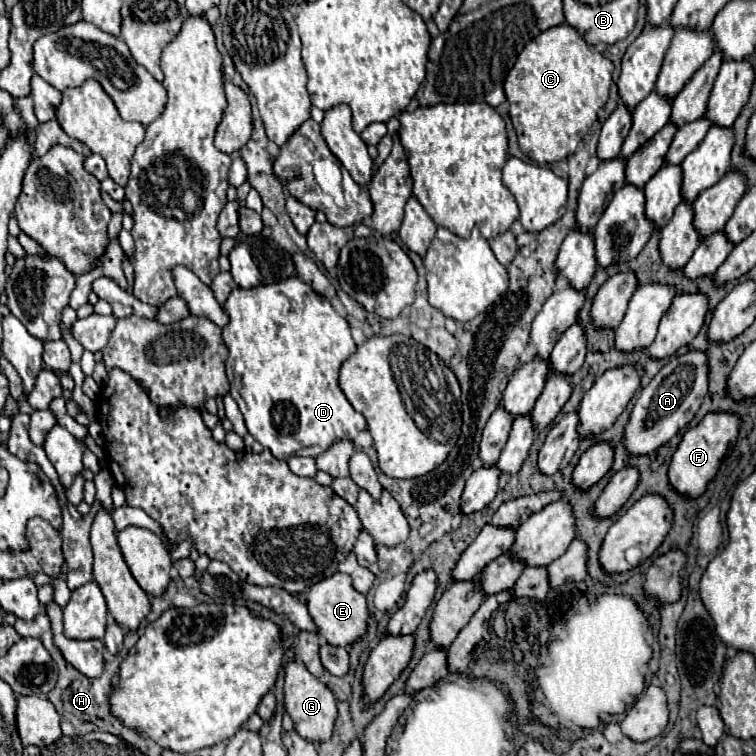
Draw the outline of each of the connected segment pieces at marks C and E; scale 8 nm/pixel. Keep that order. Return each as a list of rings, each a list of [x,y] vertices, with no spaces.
[[[568,24],[554,26],[536,36],[518,56],[514,68],[504,82],[504,94],[510,104],[510,120],[518,134],[520,150],[536,164],[552,164],[564,160],[577,149],[588,128],[596,122],[598,110],[604,108],[612,84],[612,62],[600,52],[592,52],[584,38]]]
[[[336,572],[330,578],[316,582],[306,594],[306,604],[318,628],[318,634],[332,646],[348,646],[366,632],[366,622],[368,622],[366,596],[352,588],[352,578],[348,574]]]

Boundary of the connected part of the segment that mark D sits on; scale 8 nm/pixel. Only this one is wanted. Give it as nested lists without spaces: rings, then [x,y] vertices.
[[[290,276],[288,280],[248,290],[234,288],[224,302],[224,312],[230,318],[222,328],[229,352],[225,370],[232,388],[230,396],[242,412],[248,432],[276,458],[288,460],[302,448],[314,444],[318,450],[326,450],[334,440],[354,440],[356,434],[366,428],[366,418],[350,406],[338,386],[338,370],[356,350],[350,326],[310,284],[298,276]]]

